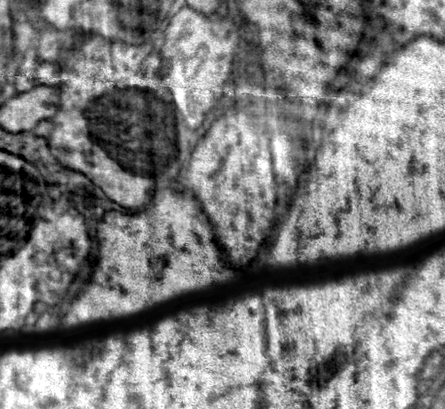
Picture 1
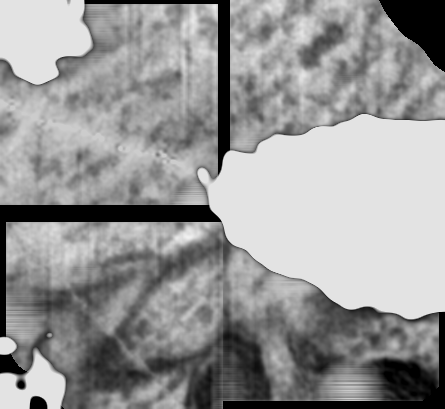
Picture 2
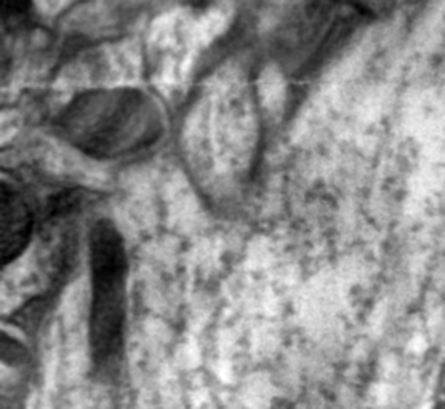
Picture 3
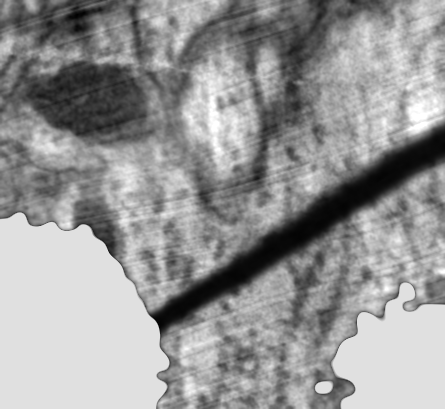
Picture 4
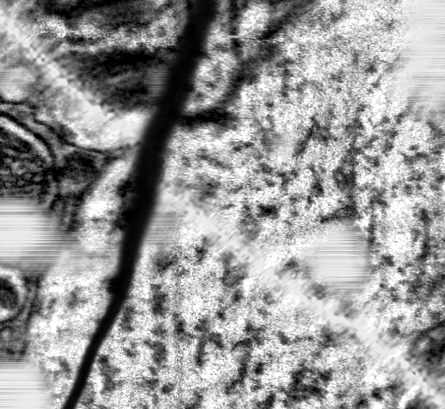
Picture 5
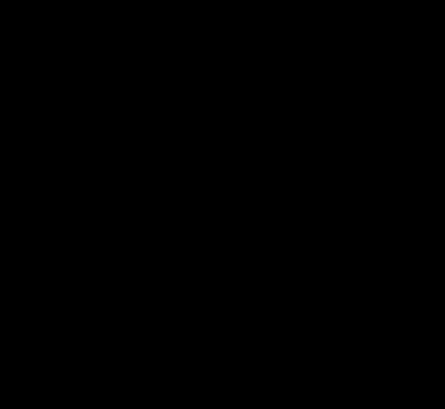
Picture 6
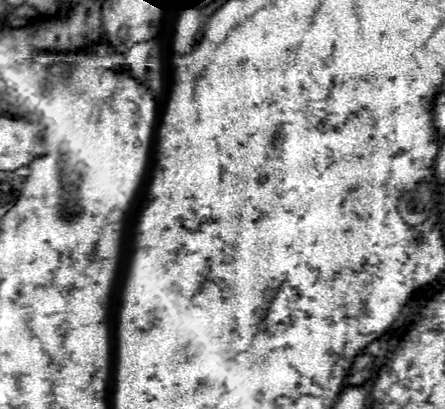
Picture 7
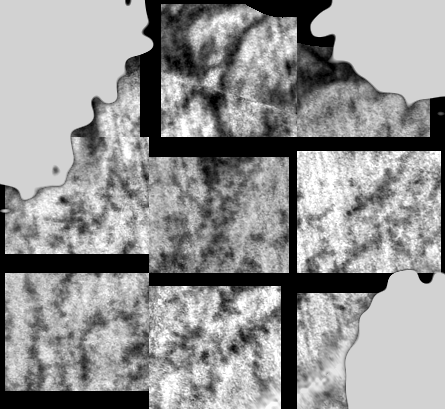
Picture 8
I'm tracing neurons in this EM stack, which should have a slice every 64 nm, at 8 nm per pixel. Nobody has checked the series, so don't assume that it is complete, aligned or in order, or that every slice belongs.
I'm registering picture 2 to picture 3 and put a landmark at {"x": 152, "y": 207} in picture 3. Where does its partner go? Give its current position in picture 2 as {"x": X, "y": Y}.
{"x": 260, "y": 295}

